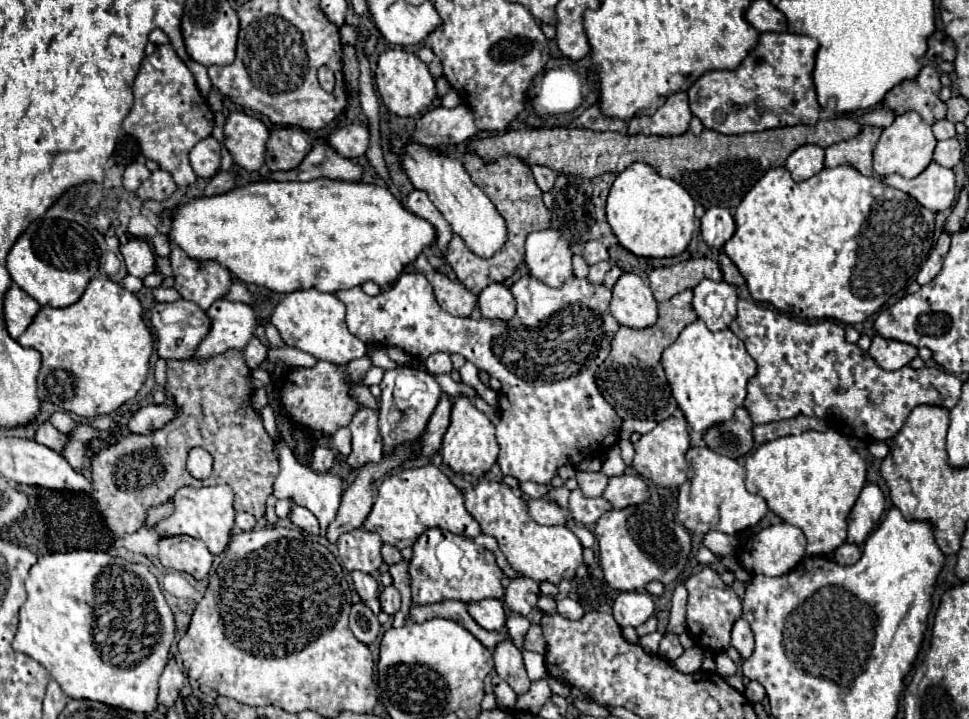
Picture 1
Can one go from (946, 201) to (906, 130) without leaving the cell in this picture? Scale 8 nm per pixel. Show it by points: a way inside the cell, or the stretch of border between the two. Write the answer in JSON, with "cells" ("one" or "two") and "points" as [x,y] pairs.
{"cells":"two","points":[[884,178],[892,174],[899,174],[907,179],[918,177],[933,161]]}

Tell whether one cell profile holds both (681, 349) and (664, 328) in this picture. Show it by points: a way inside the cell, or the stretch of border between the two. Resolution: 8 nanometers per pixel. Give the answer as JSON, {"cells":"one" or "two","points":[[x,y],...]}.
{"cells":"two","points":[[677,404],[673,397],[671,386],[667,381],[661,357],[663,351],[669,345],[675,343],[681,331],[687,325],[697,321],[698,318]]}

